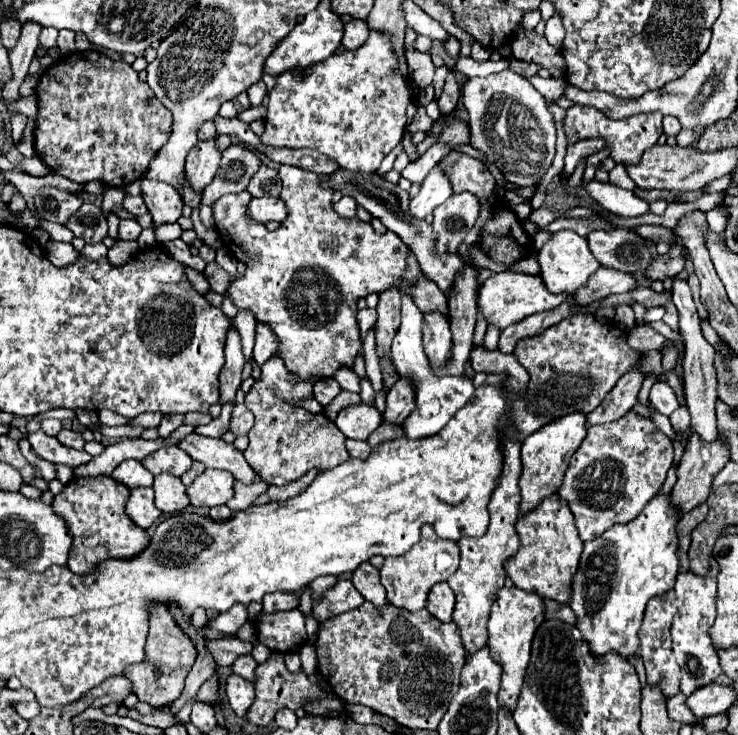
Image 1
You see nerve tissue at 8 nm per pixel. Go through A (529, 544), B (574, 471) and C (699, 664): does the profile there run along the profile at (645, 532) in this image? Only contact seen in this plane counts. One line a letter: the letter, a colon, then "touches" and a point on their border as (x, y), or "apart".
A: touches (575, 573)
B: touches (622, 523)
C: touches (675, 580)

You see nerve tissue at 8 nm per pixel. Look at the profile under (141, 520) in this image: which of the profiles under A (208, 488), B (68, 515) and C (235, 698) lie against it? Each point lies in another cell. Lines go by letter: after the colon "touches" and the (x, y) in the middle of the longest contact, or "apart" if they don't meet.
A: apart
B: touches (130, 517)
C: apart

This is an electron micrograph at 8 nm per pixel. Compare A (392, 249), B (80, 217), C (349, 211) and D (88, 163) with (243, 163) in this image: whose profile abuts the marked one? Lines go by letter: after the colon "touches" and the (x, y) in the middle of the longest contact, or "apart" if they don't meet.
A: touches (228, 194)
B: apart
C: apart
D: apart

